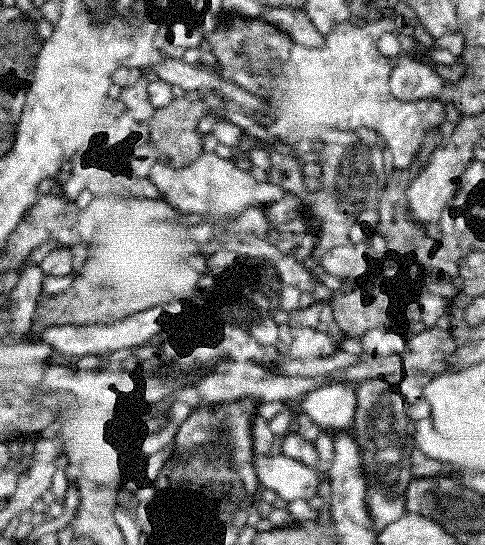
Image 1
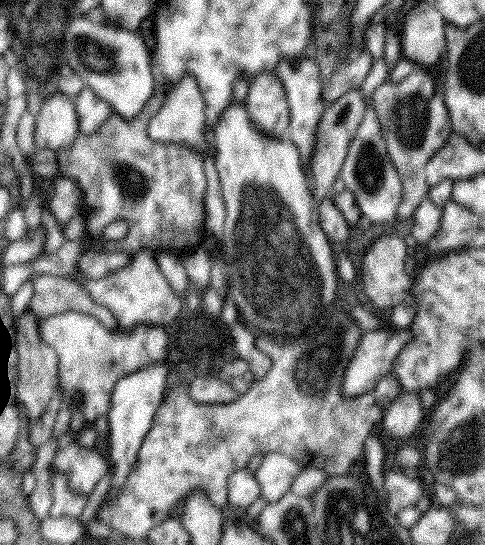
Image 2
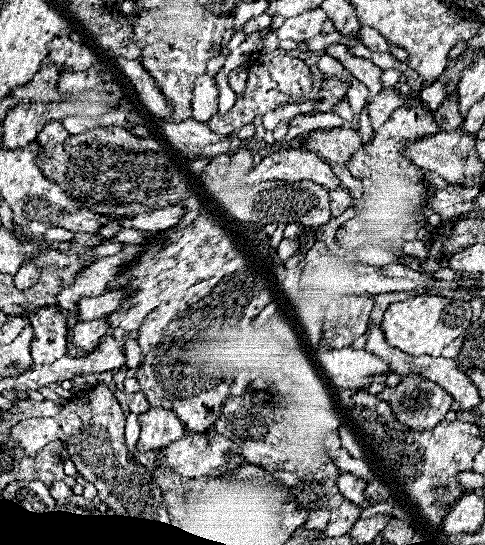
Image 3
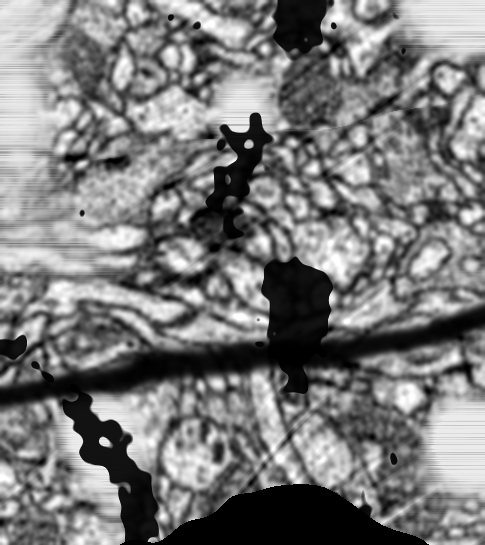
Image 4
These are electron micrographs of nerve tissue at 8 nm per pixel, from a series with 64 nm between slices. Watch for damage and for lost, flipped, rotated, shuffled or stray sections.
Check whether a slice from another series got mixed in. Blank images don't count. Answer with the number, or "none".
2

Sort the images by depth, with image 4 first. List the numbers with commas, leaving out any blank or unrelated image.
4, 1, 3

